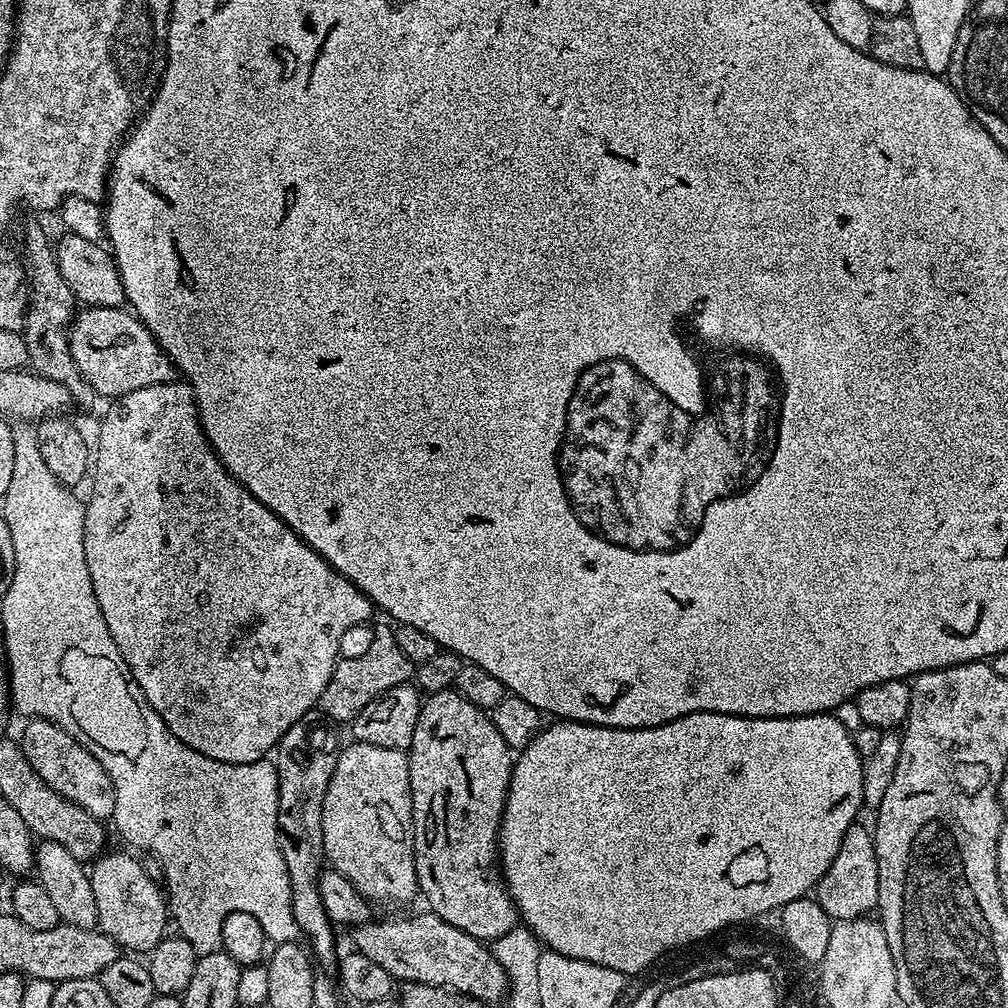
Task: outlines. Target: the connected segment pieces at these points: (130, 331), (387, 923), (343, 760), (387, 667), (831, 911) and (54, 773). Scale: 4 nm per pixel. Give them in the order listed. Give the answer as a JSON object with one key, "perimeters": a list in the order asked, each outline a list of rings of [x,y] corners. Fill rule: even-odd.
{"perimeters":[[[[127,307],[90,308],[77,311],[72,329],[68,331],[70,352],[84,381],[96,391],[97,397],[125,396],[142,386],[171,384],[178,373],[174,362],[158,346],[154,334]]],[[[424,910],[421,916],[412,916],[409,920],[380,920],[361,924],[355,929],[356,944],[354,944],[355,951],[366,954],[366,958],[370,958],[374,962],[378,962],[378,966],[382,966],[382,970],[386,970],[386,974],[392,976],[393,981],[405,982],[407,984],[429,984],[435,988],[449,988],[451,992],[461,992],[464,996],[473,996],[479,1000],[492,1006],[495,1005],[495,1000],[503,1001],[508,995],[508,975],[502,965],[496,961],[491,949],[481,941],[475,940],[470,934],[466,934],[462,930],[458,930],[458,926],[450,926],[450,922],[446,922],[442,918],[438,918],[431,910]]],[[[359,742],[339,749],[333,776],[322,802],[322,838],[327,863],[340,872],[370,902],[397,900],[404,904],[417,899],[416,859],[412,845],[412,795],[407,751],[390,750],[386,746],[370,746]]],[[[391,627],[378,629],[376,637],[365,646],[361,656],[346,656],[337,659],[336,669],[330,674],[330,682],[326,682],[326,690],[322,690],[318,705],[319,711],[333,722],[351,722],[362,710],[362,706],[374,702],[378,694],[390,690],[390,686],[407,684],[414,676],[412,660],[402,654],[395,631]]],[[[857,822],[846,830],[834,860],[814,889],[814,898],[822,910],[833,920],[858,920],[869,915],[878,902],[878,858],[876,857],[876,842],[871,831],[868,832]]],[[[32,718],[25,724],[28,725],[25,726],[24,733],[18,736],[18,743],[38,778],[42,778],[46,786],[58,790],[58,794],[70,798],[70,802],[82,806],[82,810],[86,810],[94,818],[102,822],[111,821],[116,791],[110,782],[110,774],[102,770],[102,762],[98,762],[98,758],[94,758],[94,754],[90,754],[90,750],[86,750],[82,742],[66,734],[66,730],[62,730],[54,722]]]]}

